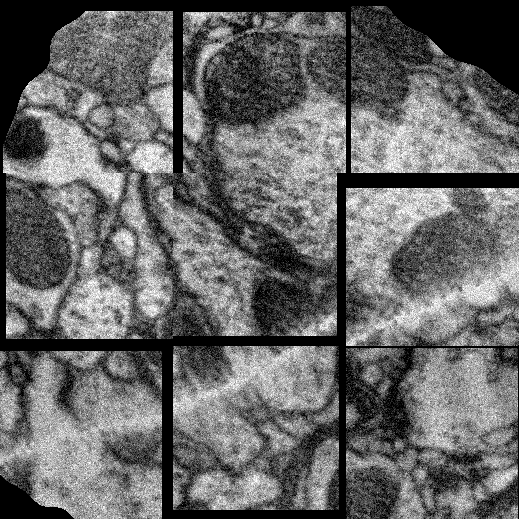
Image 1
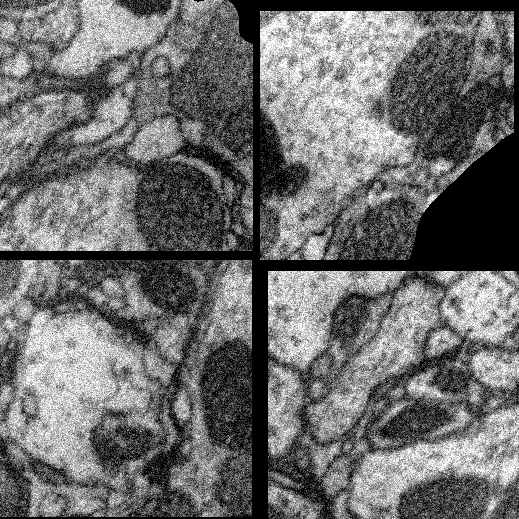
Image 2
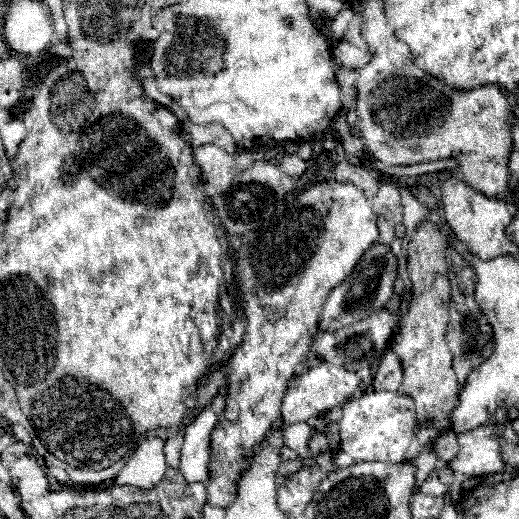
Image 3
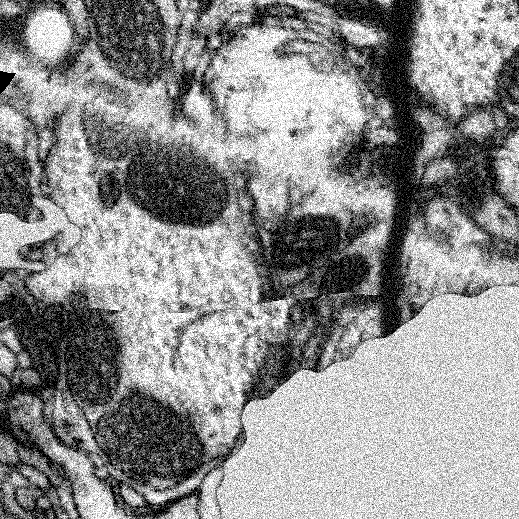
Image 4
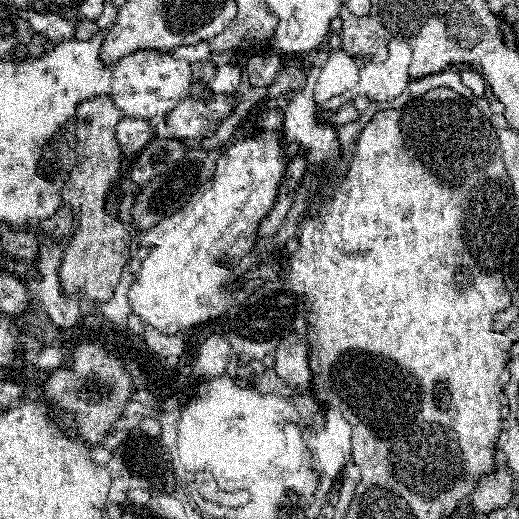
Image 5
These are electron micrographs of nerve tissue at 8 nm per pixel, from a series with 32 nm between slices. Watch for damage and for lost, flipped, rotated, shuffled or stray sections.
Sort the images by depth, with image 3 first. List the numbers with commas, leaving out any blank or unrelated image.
3, 2, 1, 4, 5

